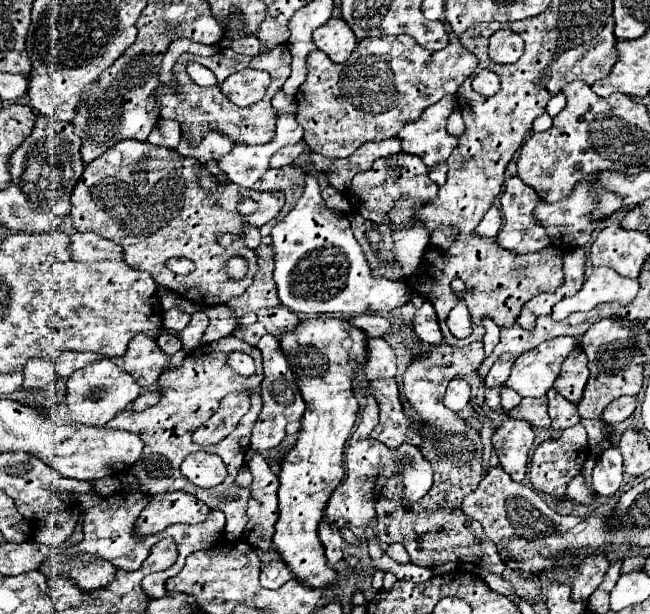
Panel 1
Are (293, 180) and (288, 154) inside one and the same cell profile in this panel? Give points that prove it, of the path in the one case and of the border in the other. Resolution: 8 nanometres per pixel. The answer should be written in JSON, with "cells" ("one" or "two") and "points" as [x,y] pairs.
{"cells":"two","points":[[270,167],[274,169],[279,169],[283,168],[283,166],[291,165]]}

